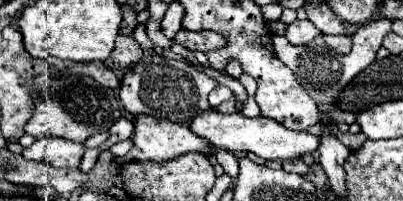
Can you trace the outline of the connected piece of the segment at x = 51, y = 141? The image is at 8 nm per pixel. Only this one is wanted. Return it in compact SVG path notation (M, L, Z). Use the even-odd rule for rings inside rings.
M44 137L22 151L24 159L46 161L52 167L80 167L84 145L66 141L62 137Z

